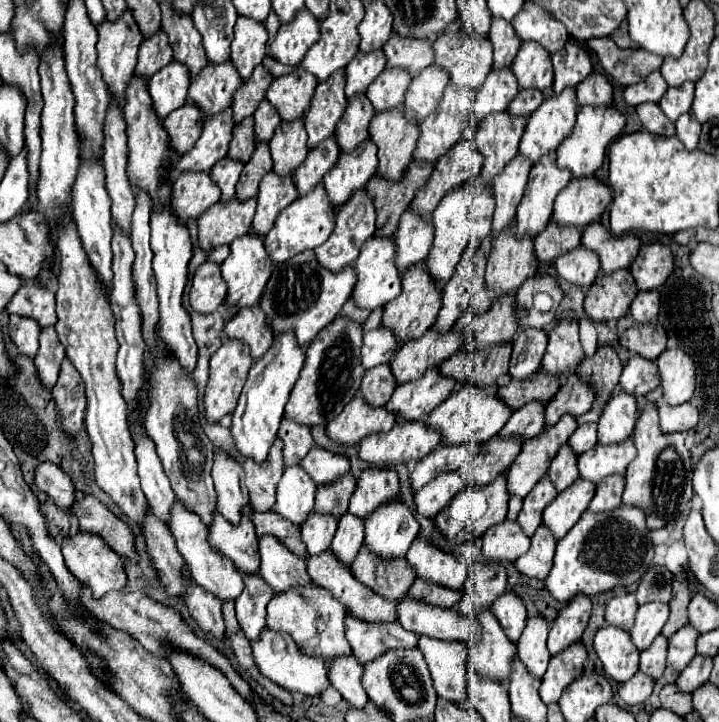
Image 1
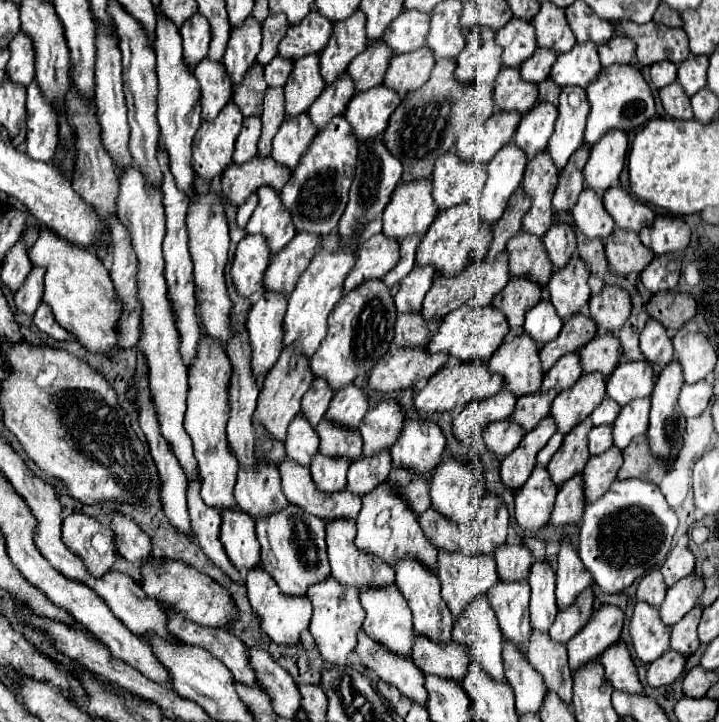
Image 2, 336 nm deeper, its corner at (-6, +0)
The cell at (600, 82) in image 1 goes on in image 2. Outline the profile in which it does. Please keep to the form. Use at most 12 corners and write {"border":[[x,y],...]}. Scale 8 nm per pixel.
{"border":[[615,35],[599,47],[603,67],[631,63],[635,43]]}

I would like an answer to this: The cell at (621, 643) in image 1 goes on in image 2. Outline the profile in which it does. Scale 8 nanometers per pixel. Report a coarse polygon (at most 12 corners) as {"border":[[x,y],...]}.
{"border":[[639,601],[631,619],[637,657],[653,663],[669,649],[671,627]]}

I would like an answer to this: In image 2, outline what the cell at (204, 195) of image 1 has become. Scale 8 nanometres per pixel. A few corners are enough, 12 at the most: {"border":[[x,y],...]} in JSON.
{"border":[[231,101],[193,139],[193,169],[211,181],[229,163],[243,115]]}

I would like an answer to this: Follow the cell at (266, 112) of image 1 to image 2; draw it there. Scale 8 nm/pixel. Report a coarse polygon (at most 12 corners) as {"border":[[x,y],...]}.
{"border":[[275,55],[265,65],[269,87],[283,85],[293,61]]}

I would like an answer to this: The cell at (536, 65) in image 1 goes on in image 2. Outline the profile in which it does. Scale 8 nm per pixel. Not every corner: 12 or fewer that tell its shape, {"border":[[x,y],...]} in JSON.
{"border":[[543,3],[531,21],[537,45],[563,53],[575,45],[565,9]]}

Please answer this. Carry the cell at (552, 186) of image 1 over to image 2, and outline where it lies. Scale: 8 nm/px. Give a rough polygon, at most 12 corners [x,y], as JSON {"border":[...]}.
{"border":[[563,87],[549,153],[559,169],[583,143],[589,101]]}

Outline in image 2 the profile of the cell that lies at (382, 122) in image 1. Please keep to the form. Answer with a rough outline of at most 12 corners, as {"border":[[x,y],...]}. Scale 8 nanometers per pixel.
{"border":[[429,47],[393,55],[385,85],[407,95],[435,65]]}

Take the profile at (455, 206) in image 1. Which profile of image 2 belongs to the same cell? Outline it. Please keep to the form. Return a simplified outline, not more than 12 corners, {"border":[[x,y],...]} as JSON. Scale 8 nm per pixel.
{"border":[[507,143],[487,163],[479,211],[493,225],[521,185],[525,151]]}

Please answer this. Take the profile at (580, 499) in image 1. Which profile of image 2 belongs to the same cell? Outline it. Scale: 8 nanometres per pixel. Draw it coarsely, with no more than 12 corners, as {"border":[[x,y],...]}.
{"border":[[611,447],[587,461],[583,469],[589,503],[617,479],[621,449]]}

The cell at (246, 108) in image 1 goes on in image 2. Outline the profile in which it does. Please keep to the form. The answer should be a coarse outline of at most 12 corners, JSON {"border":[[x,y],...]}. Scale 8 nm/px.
{"border":[[283,13],[263,21],[263,43],[257,63],[267,65],[289,23]]}

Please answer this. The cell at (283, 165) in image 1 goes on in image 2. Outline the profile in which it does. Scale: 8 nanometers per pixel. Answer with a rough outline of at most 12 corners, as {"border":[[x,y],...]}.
{"border":[[319,55],[293,63],[285,113],[295,117],[325,89]]}

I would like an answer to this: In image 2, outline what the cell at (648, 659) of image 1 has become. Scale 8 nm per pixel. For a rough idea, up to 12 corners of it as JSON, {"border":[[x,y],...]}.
{"border":[[695,605],[671,631],[671,649],[691,655],[699,647],[697,625],[703,605]]}

